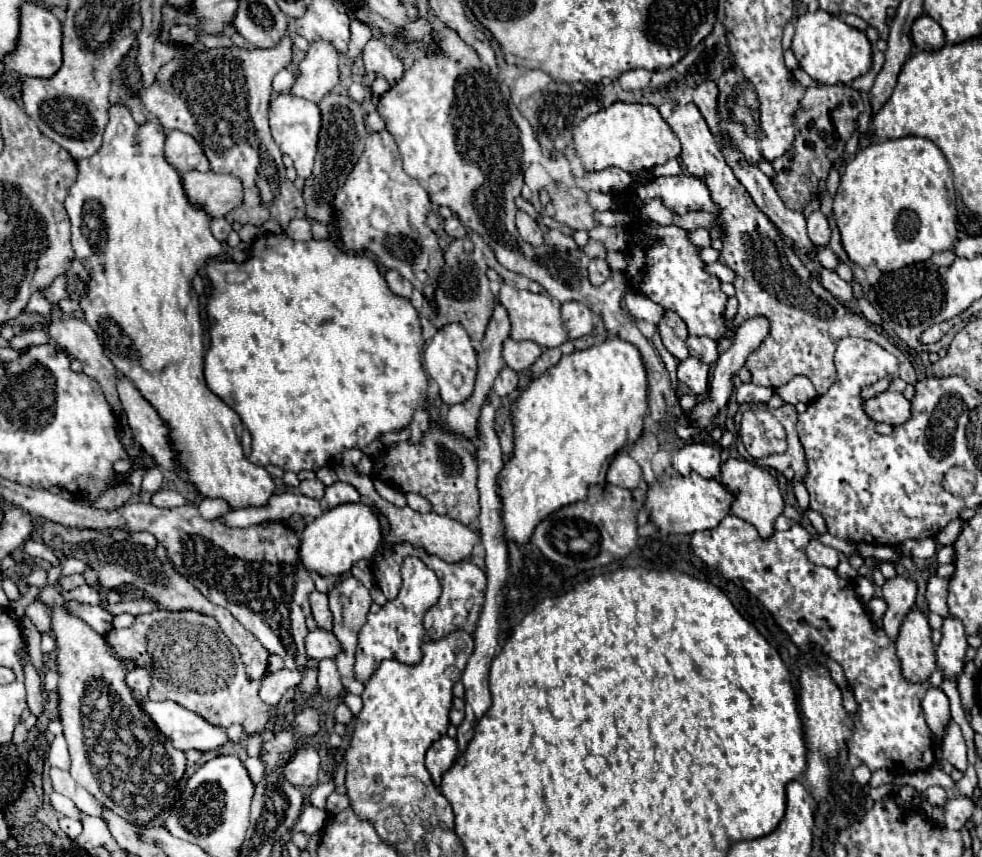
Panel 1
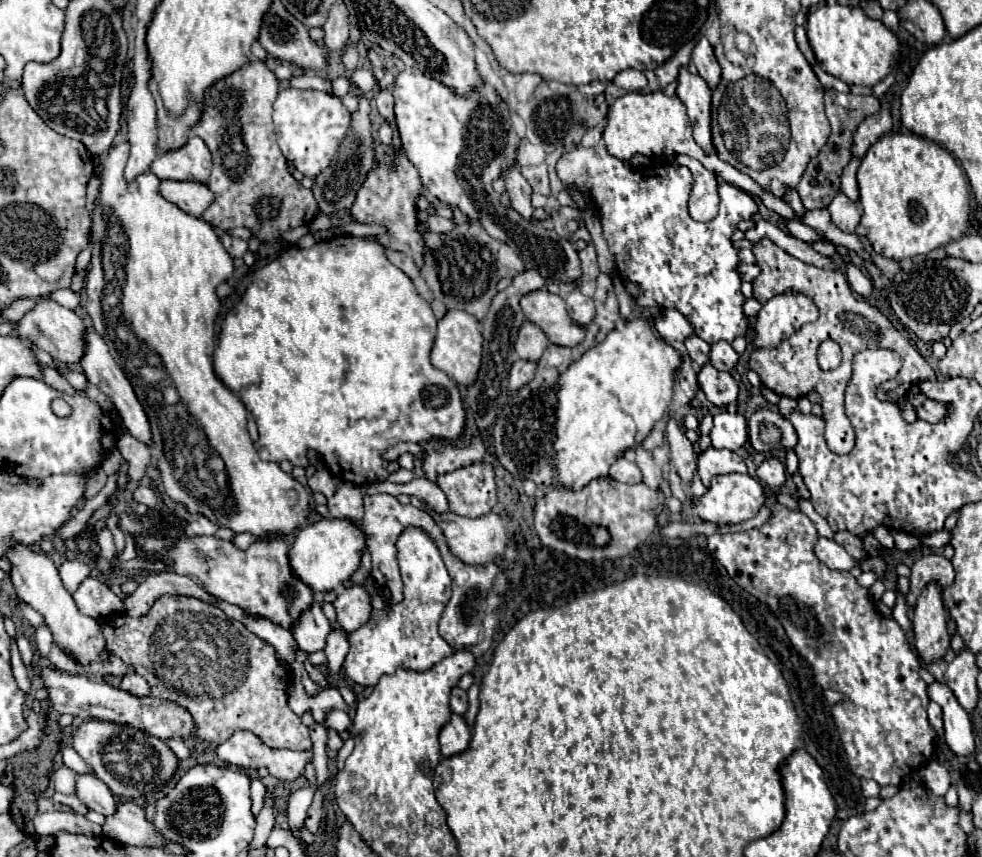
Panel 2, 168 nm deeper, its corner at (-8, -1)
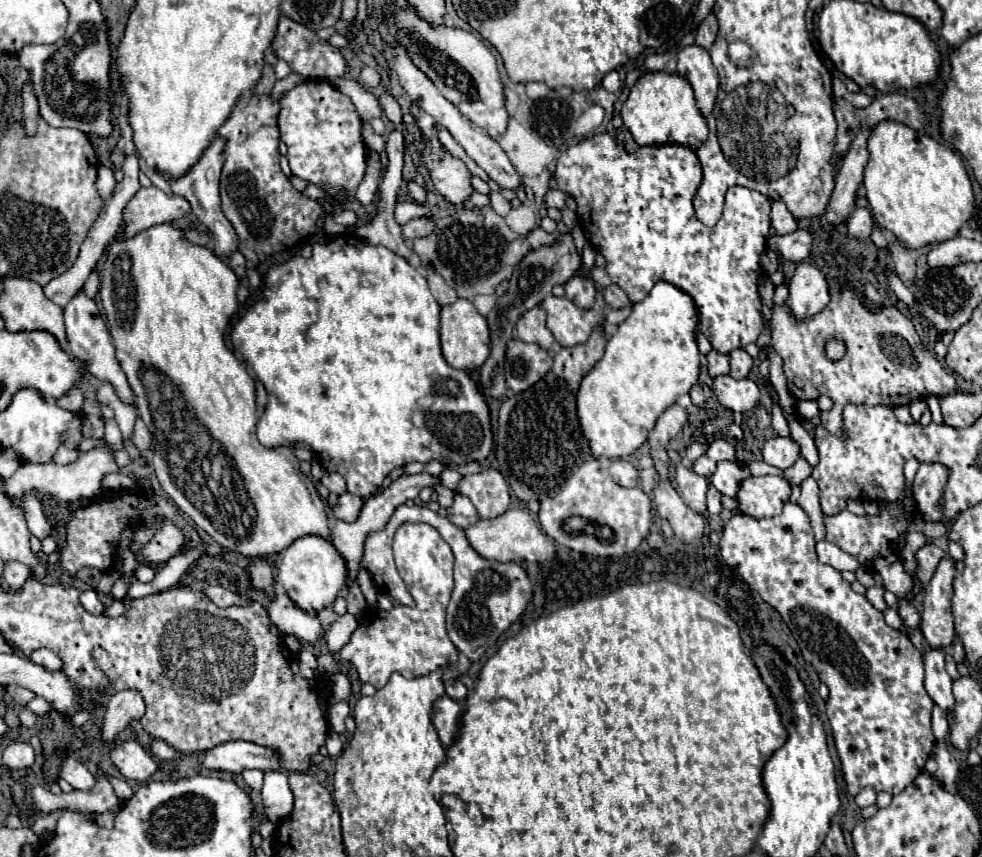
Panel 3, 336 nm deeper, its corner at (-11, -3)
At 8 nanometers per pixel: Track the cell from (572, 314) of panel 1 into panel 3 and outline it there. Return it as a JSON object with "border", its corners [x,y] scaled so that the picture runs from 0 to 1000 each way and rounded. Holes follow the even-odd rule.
{"border":[[[581,322],[575,329],[575,345],[592,359],[604,359],[606,355],[606,329],[594,322]]]}

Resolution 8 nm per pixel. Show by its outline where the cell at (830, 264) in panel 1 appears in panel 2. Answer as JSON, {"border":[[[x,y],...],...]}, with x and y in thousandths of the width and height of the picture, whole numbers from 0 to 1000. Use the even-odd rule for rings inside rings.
{"border":[[[800,257],[800,264],[802,264],[802,271],[804,271],[809,278],[813,278],[813,280],[817,280],[817,282],[821,282],[821,285],[829,285],[829,282],[837,282],[837,280],[839,280],[839,273],[837,273],[837,271],[825,266],[825,264],[817,261],[817,259]]]}

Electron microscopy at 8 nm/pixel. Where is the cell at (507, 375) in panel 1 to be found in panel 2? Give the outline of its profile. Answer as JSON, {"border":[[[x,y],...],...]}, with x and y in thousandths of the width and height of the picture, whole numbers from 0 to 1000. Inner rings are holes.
{"border":[[[525,420],[523,427],[519,429],[519,443],[517,443],[517,455],[530,455],[536,446],[544,441],[546,425],[536,422],[536,420]]]}

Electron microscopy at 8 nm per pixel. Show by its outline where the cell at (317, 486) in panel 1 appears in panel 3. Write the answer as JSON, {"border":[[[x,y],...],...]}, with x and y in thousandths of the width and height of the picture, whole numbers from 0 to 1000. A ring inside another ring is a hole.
{"border":[[[343,551],[331,553],[331,555],[327,558],[327,565],[331,565],[331,567],[335,569],[335,574],[339,574],[339,576],[349,576],[349,574],[351,574],[351,560],[349,560],[349,555],[343,553]]]}

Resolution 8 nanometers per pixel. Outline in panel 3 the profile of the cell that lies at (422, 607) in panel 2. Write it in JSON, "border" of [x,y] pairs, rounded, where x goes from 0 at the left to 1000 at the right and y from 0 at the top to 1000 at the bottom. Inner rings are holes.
{"border":[[[410,611],[402,621],[400,644],[404,665],[423,698],[423,707],[402,707],[396,714],[386,709],[372,712],[355,751],[345,761],[349,770],[364,779],[368,796],[376,796],[382,803],[390,803],[400,784],[425,791],[463,775],[467,765],[453,735],[453,709],[461,691],[461,644],[457,635],[435,611]]]}

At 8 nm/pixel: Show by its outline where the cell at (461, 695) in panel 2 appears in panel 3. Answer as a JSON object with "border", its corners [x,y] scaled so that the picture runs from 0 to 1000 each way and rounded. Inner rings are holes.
{"border":[[[457,793],[457,796],[453,796],[453,807],[461,814],[461,817],[474,817],[474,812],[476,812],[476,803],[471,800],[471,796],[469,793]]]}

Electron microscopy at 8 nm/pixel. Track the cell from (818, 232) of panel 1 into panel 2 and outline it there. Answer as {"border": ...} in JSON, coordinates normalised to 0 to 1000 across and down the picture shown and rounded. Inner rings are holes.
{"border":[[[857,224],[849,229],[849,233],[843,240],[843,247],[845,247],[847,261],[857,271],[870,271],[876,259],[876,247],[870,243],[870,236]]]}

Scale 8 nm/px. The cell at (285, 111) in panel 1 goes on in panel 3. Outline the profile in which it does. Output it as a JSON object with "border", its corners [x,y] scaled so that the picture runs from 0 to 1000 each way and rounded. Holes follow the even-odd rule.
{"border":[[[311,93],[302,98],[298,105],[294,105],[286,114],[286,128],[284,128],[284,154],[286,163],[292,168],[292,187],[294,196],[300,205],[309,208],[311,212],[317,212],[331,222],[331,231],[339,238],[347,238],[349,233],[343,231],[345,224],[353,224],[353,236],[362,233],[362,222],[372,203],[372,187],[374,175],[368,159],[368,138],[355,117],[355,112],[347,110],[341,100],[337,100],[331,93]]]}

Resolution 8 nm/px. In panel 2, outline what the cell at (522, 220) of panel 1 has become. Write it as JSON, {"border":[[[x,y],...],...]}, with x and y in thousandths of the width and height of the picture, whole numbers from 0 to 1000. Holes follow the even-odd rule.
{"border":[[[519,196],[517,201],[513,201],[511,208],[515,212],[515,222],[519,226],[523,245],[527,250],[532,250],[538,259],[542,259],[544,257],[544,240],[540,236],[540,229],[542,229],[540,215],[534,210],[534,205],[525,196]]]}

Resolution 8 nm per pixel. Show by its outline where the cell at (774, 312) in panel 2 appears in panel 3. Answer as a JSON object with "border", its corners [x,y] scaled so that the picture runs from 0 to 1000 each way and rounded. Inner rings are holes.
{"border":[[[814,308],[810,322],[803,329],[803,350],[805,364],[812,371],[824,371],[836,364],[844,355],[844,327],[828,308]]]}

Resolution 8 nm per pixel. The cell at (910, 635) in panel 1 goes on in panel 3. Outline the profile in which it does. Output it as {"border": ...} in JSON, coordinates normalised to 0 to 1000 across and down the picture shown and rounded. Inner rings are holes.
{"border":[[[962,649],[956,656],[948,679],[942,684],[938,737],[948,756],[964,756],[973,742],[968,716],[970,674],[973,674],[973,656],[970,651]]]}

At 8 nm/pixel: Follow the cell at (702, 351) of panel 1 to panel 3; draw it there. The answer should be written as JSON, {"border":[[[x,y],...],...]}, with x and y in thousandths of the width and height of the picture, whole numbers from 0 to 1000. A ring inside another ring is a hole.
{"border":[[[751,406],[751,408],[746,408],[742,413],[742,422],[744,422],[742,439],[751,441],[751,443],[761,441],[763,434],[765,434],[765,429],[767,429],[767,418],[759,408],[755,408],[755,406]]]}

